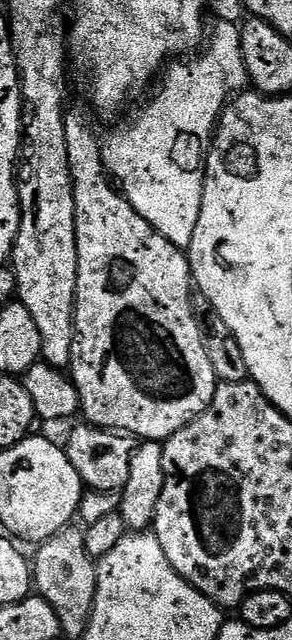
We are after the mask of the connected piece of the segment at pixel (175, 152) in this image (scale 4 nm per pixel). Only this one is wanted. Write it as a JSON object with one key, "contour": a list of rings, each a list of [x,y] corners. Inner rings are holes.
{"contour":[[[218,21],[215,26],[214,34],[211,37],[209,34],[201,52],[186,60],[175,60],[161,74],[158,90],[157,85],[153,90],[154,98],[143,107],[134,126],[122,125],[112,130],[102,146],[102,162],[120,186],[126,202],[148,219],[164,239],[183,251],[189,250],[196,235],[196,219],[200,219],[204,195],[206,157],[210,154],[218,120],[232,98],[250,85],[248,67],[244,67],[241,28],[224,21]]]}

